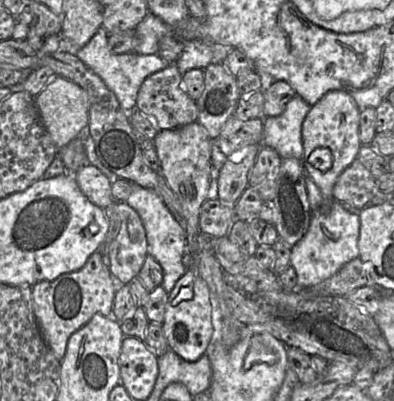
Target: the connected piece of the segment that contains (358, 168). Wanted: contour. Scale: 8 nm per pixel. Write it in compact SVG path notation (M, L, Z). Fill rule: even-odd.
M356 158L337 179L333 196L335 201L348 201L358 209L362 209L371 202L377 190L378 182L375 177Z

